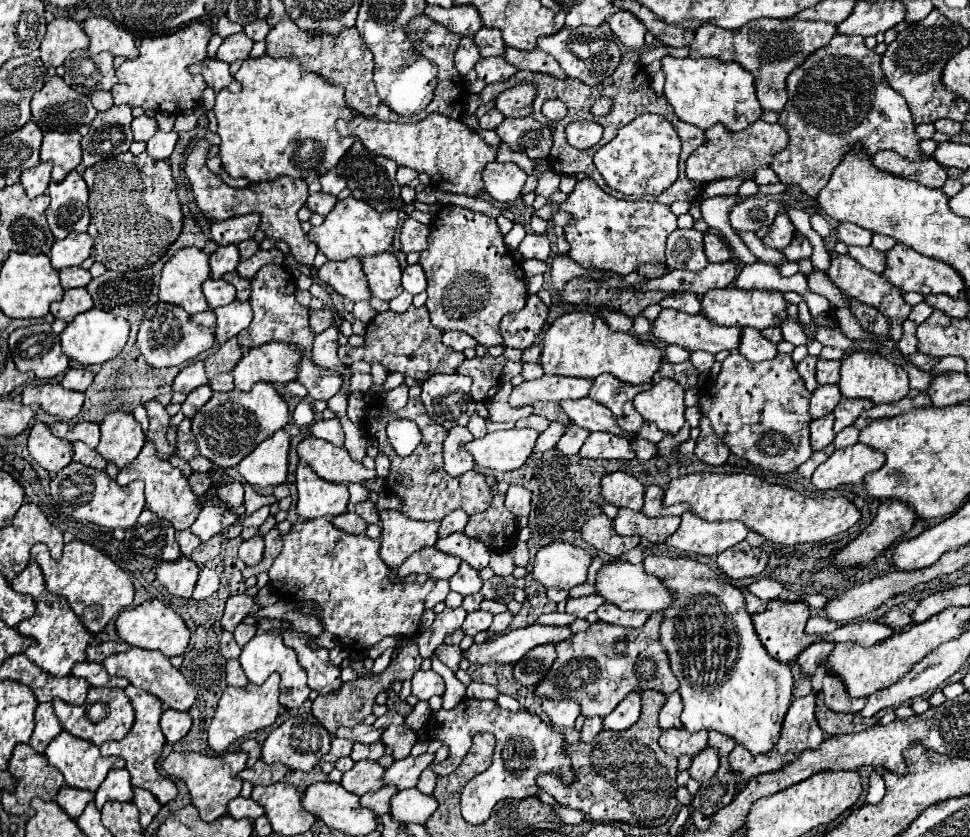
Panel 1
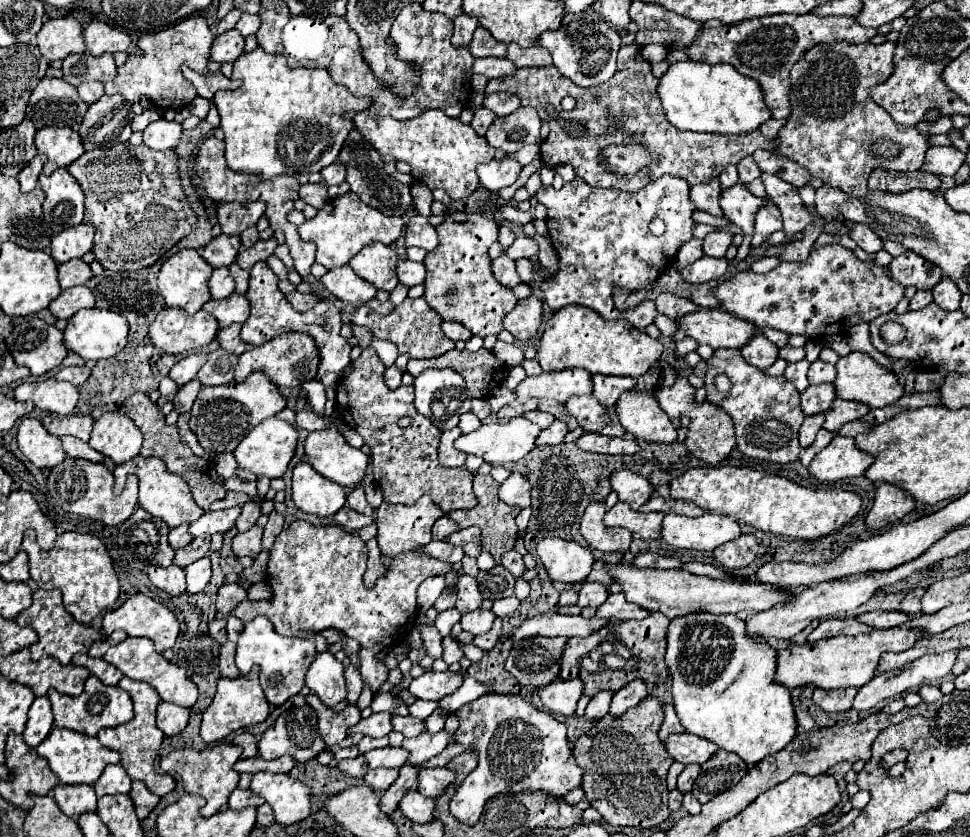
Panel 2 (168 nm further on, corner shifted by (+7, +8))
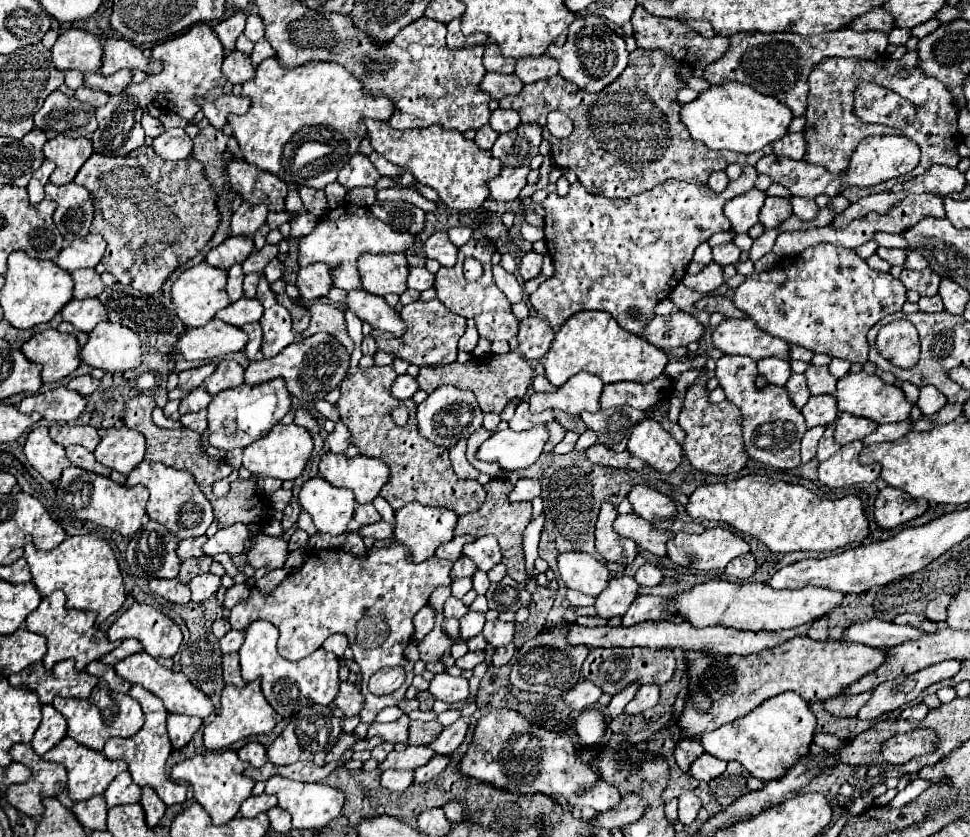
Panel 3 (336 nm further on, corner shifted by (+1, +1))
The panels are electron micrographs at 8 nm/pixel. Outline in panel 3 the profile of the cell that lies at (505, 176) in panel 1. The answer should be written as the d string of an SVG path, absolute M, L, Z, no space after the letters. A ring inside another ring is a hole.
M504 167L502 173L490 181L490 197L496 201L514 201L518 199L522 187L526 185L526 175L530 173L530 167Z

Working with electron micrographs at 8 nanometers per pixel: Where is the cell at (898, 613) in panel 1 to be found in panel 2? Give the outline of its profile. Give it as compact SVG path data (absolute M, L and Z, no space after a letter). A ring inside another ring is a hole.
M916 588L916 590L908 592L904 596L904 600L900 602L900 612L908 614L908 616L920 614L920 598L922 598L922 594L924 594L924 588Z

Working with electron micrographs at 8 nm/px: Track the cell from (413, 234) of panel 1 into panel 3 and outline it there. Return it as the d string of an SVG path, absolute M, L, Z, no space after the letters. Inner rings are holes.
M444 231L434 233L426 243L424 243L424 251L428 259L436 259L440 261L440 265L444 267L454 267L456 265L456 255L458 255L458 247L448 239L448 235Z

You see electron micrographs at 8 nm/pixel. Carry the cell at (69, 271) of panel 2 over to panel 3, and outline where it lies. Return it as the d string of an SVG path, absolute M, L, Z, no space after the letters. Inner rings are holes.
M78 269L72 273L74 279L74 299L98 297L104 291L104 283L94 269Z

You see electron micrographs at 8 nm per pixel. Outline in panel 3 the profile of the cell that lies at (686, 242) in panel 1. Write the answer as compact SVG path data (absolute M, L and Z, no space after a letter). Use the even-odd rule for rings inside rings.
M708 243L698 245L698 249L696 249L696 253L694 253L694 261L704 263L704 265L708 265L708 263L712 261L712 249L710 249Z

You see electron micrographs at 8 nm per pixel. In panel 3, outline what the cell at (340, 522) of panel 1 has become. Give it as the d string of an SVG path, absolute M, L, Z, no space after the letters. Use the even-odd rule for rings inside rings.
M378 521L374 525L366 525L360 529L362 537L372 537L378 541L384 539L394 539L394 523L386 523L386 521Z

